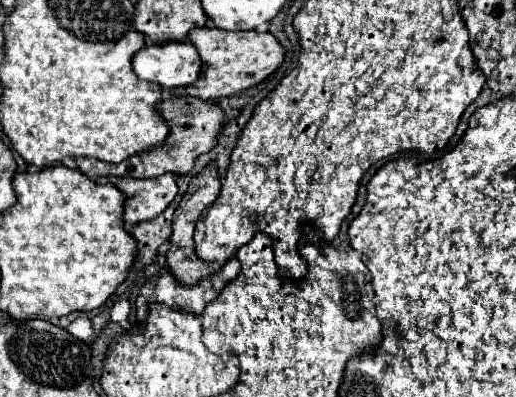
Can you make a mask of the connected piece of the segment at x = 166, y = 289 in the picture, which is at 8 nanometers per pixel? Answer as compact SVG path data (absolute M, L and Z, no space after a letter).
M231 257L221 269L219 269L219 275L213 275L211 279L203 279L203 283L197 283L195 287L179 287L179 283L175 283L175 277L167 271L167 273L157 273L153 275L151 279L147 279L147 283L141 287L139 291L139 297L137 297L137 319L143 321L147 317L147 307L149 303L165 303L169 307L175 307L175 309L183 309L183 311L189 311L189 313L195 313L195 315L201 315L203 307L213 301L215 297L219 297L219 291L225 287L227 281L235 279L237 273L239 273L241 265L237 261L237 257Z

